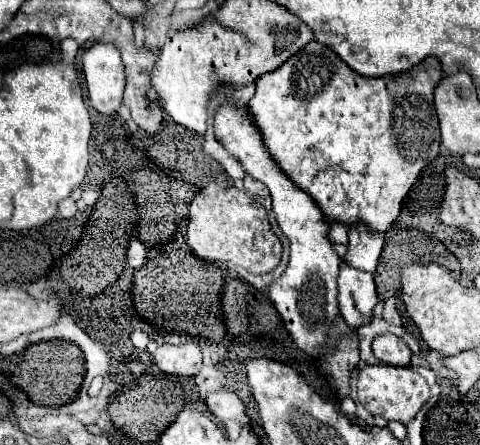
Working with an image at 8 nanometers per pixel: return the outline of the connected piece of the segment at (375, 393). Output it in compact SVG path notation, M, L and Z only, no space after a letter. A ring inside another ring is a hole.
M374 364L374 366L364 366L358 372L358 400L374 416L380 414L386 420L398 420L406 424L414 418L414 414L422 408L422 404L428 398L430 398L430 390L426 378L414 372L410 366L398 368L398 366Z

